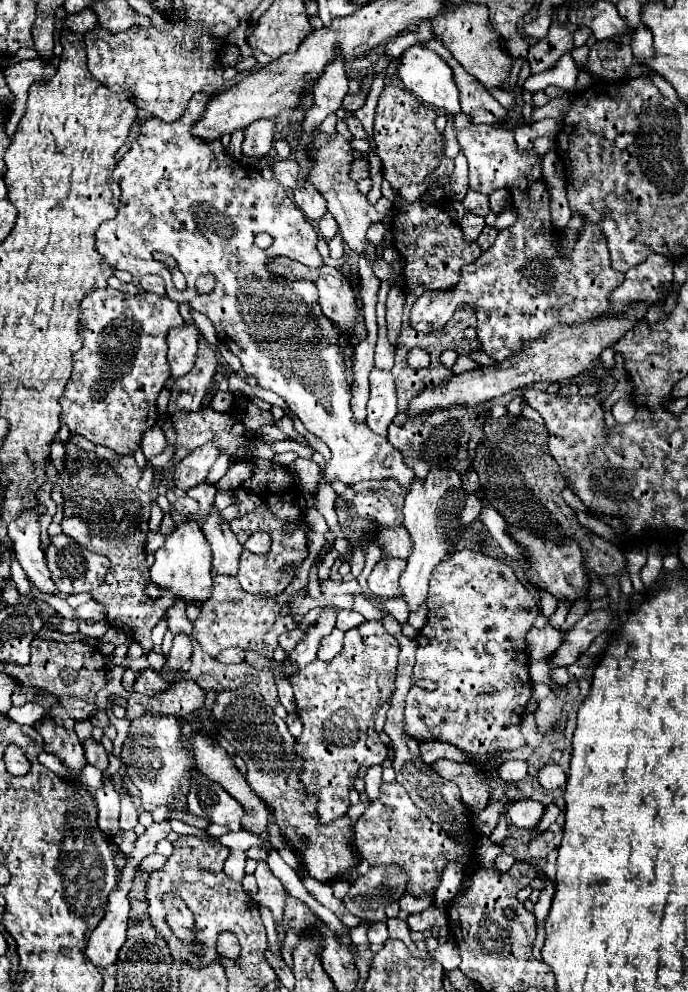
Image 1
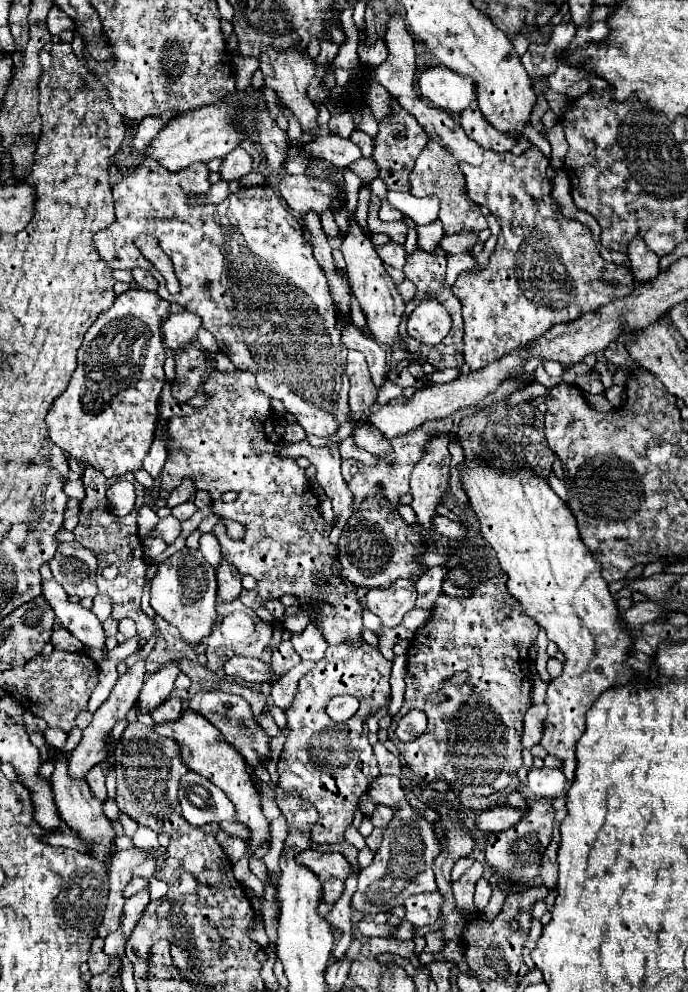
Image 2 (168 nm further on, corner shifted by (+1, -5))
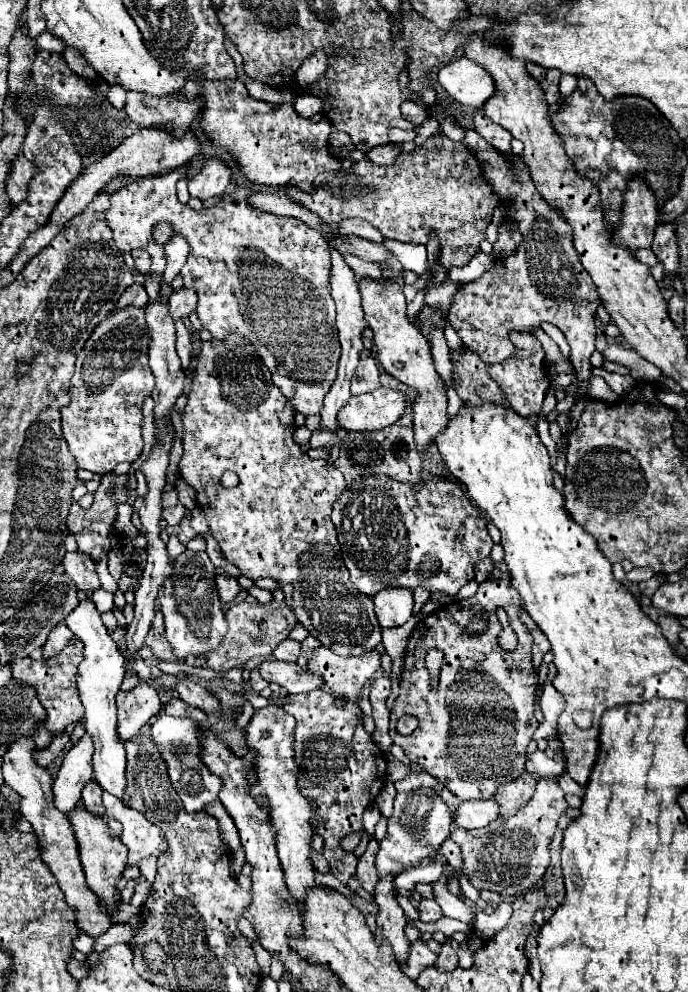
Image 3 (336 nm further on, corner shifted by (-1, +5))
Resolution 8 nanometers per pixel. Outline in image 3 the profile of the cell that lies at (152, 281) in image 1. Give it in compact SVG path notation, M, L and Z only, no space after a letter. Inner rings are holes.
M135 249L135 251L131 251L131 255L133 255L133 261L135 261L135 269L139 273L149 273L149 267L151 267L149 255L143 249Z

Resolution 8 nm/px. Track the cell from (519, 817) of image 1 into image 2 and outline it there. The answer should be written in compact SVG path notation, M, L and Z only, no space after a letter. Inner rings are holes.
M509 805L491 807L477 817L477 827L481 831L505 831L509 827L515 827L515 823L519 823L523 815L525 813L521 809L515 809Z

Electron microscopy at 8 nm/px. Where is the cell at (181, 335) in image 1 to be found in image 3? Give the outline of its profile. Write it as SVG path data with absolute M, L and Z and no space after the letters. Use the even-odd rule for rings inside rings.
M181 287L177 291L171 293L171 299L169 299L169 313L173 319L187 319L197 307L197 295L193 293L193 289L187 289L187 287Z

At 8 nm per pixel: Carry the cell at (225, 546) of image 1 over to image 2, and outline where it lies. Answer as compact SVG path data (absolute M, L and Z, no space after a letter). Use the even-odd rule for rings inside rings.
M225 557L221 559L219 567L217 567L217 595L223 601L231 601L237 599L241 593L241 575L239 569L233 567L233 563L229 563Z

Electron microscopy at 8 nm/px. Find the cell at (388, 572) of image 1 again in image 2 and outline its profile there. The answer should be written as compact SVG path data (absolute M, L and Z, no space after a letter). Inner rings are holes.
M397 579L391 587L369 589L365 595L365 605L381 619L385 627L395 627L401 623L403 615L415 607L415 599L415 583L409 579Z

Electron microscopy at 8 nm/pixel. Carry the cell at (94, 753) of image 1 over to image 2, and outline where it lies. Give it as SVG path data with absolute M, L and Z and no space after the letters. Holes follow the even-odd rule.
M101 765L91 767L91 771L85 775L85 779L87 779L87 783L89 783L89 787L91 787L93 795L95 795L97 799L101 799L101 801L103 801L103 797L107 797L107 789L105 789L105 773L103 773L103 767L101 767Z

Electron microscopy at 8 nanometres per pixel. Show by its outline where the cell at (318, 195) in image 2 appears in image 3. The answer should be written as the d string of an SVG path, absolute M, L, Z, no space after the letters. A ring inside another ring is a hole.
M443 133L429 137L411 153L401 153L391 167L361 161L361 199L341 199L331 189L317 187L315 193L297 193L287 189L289 199L317 213L329 227L337 227L343 219L363 219L377 227L387 239L401 243L427 245L429 235L439 239L439 263L449 267L465 267L479 253L485 229L491 223L493 209L501 203L499 195L485 183L479 163L467 153L463 143L451 141Z

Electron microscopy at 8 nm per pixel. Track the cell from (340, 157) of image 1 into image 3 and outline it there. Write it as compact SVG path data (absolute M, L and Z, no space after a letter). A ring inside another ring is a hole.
M363 277L359 281L359 291L363 295L363 311L365 319L369 321L369 327L375 333L375 347L377 347L377 359L383 365L383 369L393 375L403 385L417 391L417 397L413 399L413 425L415 425L415 443L419 449L425 449L433 443L433 437L445 429L449 417L447 417L447 395L441 377L435 371L429 343L421 335L413 323L405 317L405 297L403 289L395 281L373 281L371 277ZM397 365L403 365L401 369Z

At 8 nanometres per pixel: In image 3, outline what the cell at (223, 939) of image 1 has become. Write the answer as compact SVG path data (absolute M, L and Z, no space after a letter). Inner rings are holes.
M147 943L143 947L143 953L145 953L145 959L147 959L151 971L161 971L165 967L165 953L159 943Z

